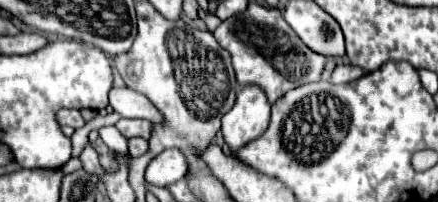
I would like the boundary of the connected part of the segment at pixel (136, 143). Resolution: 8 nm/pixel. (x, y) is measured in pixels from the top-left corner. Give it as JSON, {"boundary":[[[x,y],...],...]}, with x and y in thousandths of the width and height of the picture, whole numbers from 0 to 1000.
{"boundary":[[[304,678],[304,688],[295,688],[295,767],[299,777],[317,777],[317,767],[326,767],[331,748],[336,748],[336,698],[331,688],[322,688],[322,678]]]}

